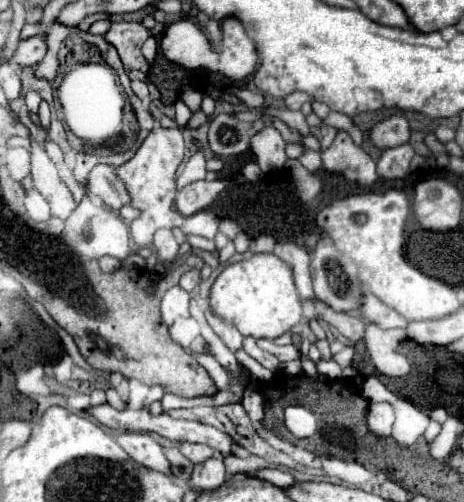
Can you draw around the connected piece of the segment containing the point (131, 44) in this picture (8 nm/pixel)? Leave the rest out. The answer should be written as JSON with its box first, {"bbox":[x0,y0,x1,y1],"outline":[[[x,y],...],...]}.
{"bbox":[104,22,165,72],"outline":[[[114,22],[112,28],[104,34],[104,38],[116,46],[122,64],[126,70],[142,70],[148,72],[148,62],[142,56],[140,48],[148,36],[161,35],[165,30],[165,25],[157,23],[152,30],[146,30],[142,24],[134,22]]]}

